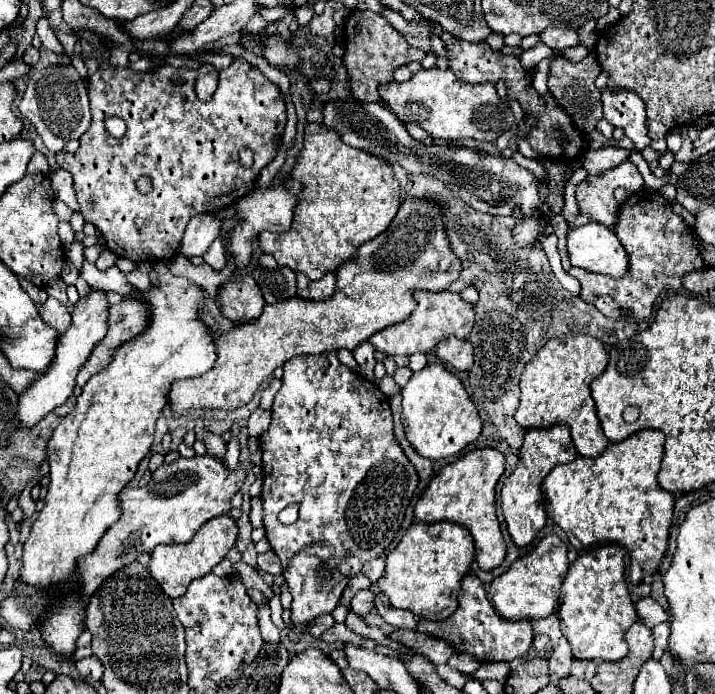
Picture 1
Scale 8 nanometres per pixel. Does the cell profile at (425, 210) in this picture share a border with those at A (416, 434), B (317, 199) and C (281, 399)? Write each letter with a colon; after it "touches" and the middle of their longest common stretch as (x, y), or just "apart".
A: apart
B: touches (371, 239)
C: touches (309, 354)

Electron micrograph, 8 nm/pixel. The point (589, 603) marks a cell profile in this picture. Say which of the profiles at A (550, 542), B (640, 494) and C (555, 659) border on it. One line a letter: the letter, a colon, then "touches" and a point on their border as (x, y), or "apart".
A: touches (561, 587)
B: touches (606, 544)
C: touches (569, 646)

